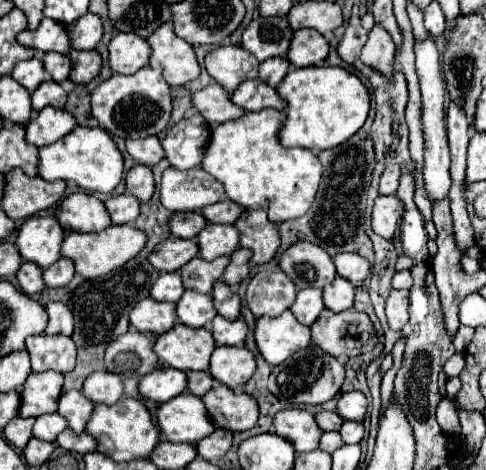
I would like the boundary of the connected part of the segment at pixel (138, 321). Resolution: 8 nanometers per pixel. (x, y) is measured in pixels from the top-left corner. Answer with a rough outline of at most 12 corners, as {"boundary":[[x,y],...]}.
{"boundary":[[141,299],[129,313],[133,329],[155,335],[169,331],[173,303]]}

